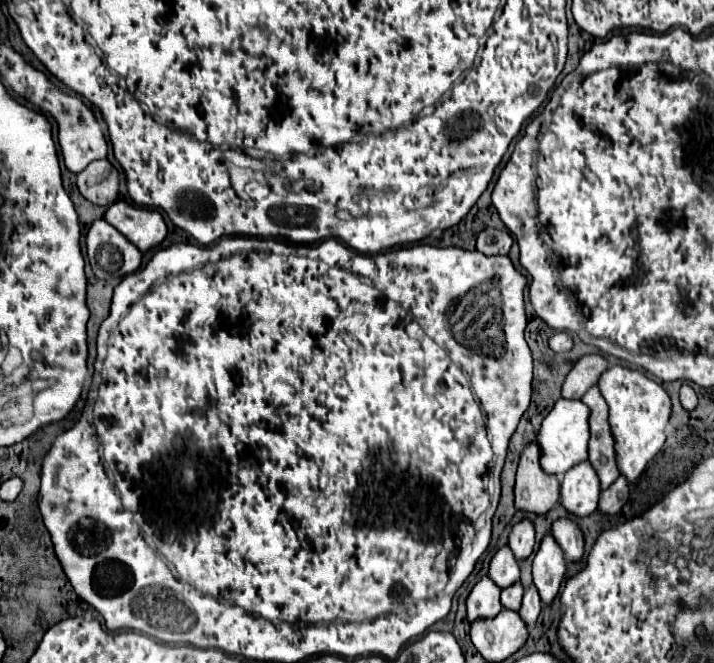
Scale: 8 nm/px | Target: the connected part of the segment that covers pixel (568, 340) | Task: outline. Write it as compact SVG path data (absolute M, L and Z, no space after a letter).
M557 332L549 338L549 346L553 352L569 352L573 348L573 338L567 332Z

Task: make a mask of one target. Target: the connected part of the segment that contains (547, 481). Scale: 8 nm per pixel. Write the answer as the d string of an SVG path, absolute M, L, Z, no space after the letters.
M531 442L525 446L515 482L515 506L525 512L545 514L561 498L561 482L557 474L547 474L541 468L541 446Z

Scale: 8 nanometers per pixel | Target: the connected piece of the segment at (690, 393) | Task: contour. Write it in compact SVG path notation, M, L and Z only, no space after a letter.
M683 382L681 386L681 404L685 410L693 410L697 406L697 394L687 382Z

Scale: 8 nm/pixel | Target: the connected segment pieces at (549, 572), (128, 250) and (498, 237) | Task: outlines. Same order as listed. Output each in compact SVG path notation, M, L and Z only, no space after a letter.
M545 534L533 558L533 584L545 604L557 596L565 576L565 556L551 534Z
M105 218L91 224L87 234L87 256L91 270L99 280L119 282L123 276L135 272L141 266L141 250L133 246L121 232Z
M485 228L477 236L477 250L483 254L509 254L511 244L513 244L511 234L495 228Z

